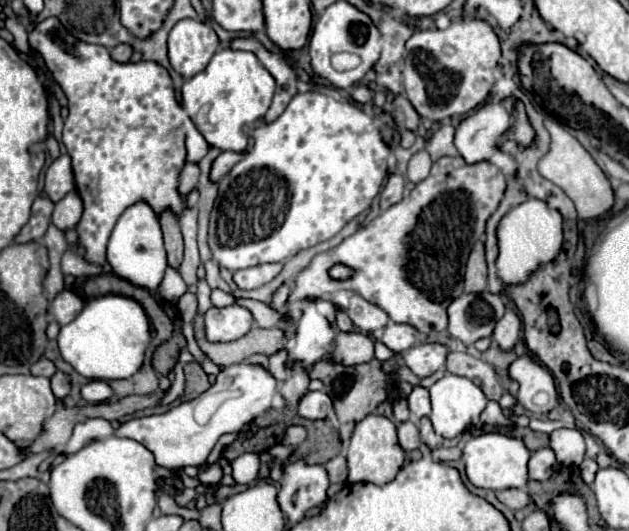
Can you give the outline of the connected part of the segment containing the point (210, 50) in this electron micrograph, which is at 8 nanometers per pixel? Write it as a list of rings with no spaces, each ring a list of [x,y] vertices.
[[[181,19],[169,35],[171,67],[183,79],[191,79],[207,67],[219,45],[221,41],[209,23],[199,19]]]

